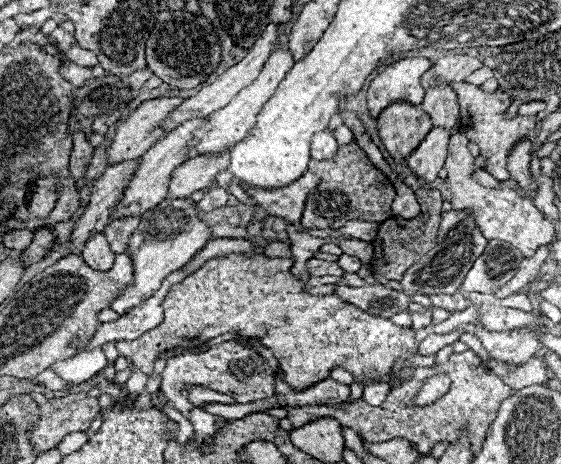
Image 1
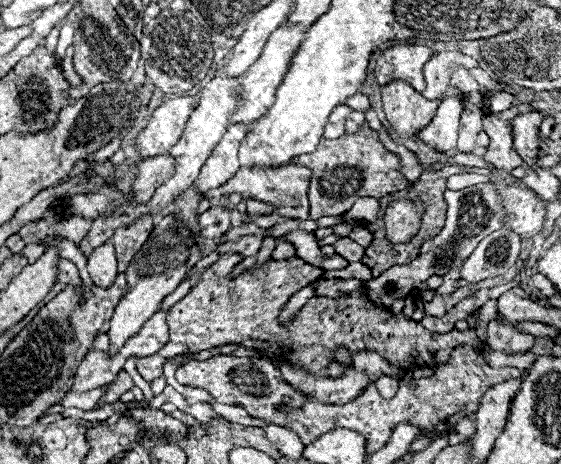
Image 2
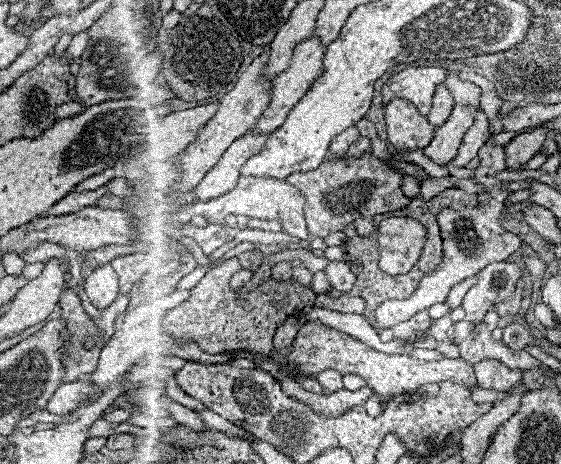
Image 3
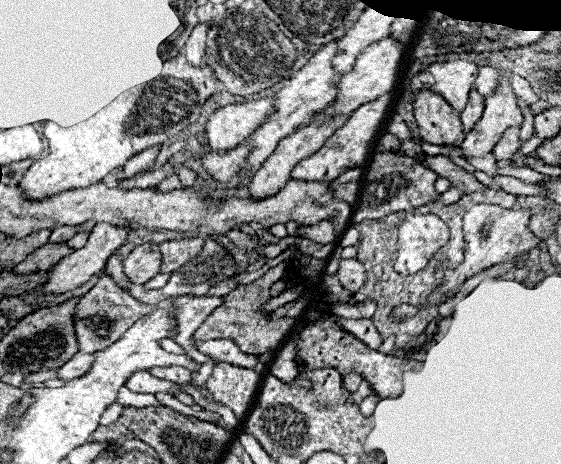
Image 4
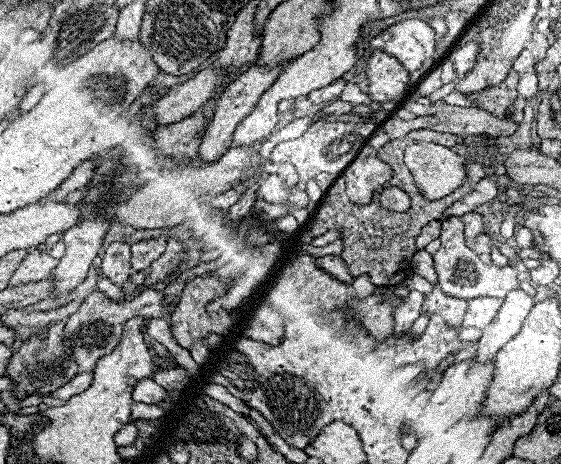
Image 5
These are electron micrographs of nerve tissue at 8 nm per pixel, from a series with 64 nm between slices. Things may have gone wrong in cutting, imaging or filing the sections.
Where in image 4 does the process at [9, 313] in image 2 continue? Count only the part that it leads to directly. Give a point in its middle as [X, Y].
[72, 272]

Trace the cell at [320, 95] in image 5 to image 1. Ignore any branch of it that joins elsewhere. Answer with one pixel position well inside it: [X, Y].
[324, 145]

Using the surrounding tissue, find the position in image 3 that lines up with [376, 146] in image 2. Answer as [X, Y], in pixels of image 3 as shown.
[377, 166]

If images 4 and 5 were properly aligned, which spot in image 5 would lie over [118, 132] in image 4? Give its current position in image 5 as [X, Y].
[60, 147]

